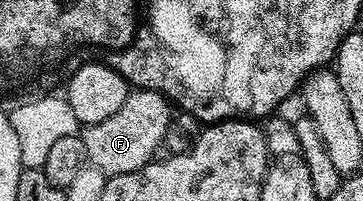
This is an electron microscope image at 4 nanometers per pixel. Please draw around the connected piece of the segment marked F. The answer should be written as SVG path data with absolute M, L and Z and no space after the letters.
M133 90L122 101L122 105L113 115L106 117L106 121L93 123L92 131L85 126L83 129L88 133L86 135L82 130L79 132L80 139L84 142L84 154L89 164L93 163L100 171L105 171L105 176L121 175L136 171L140 167L145 167L147 163L157 158L160 142L164 139L164 134L168 131L168 106L169 100L156 91Z

